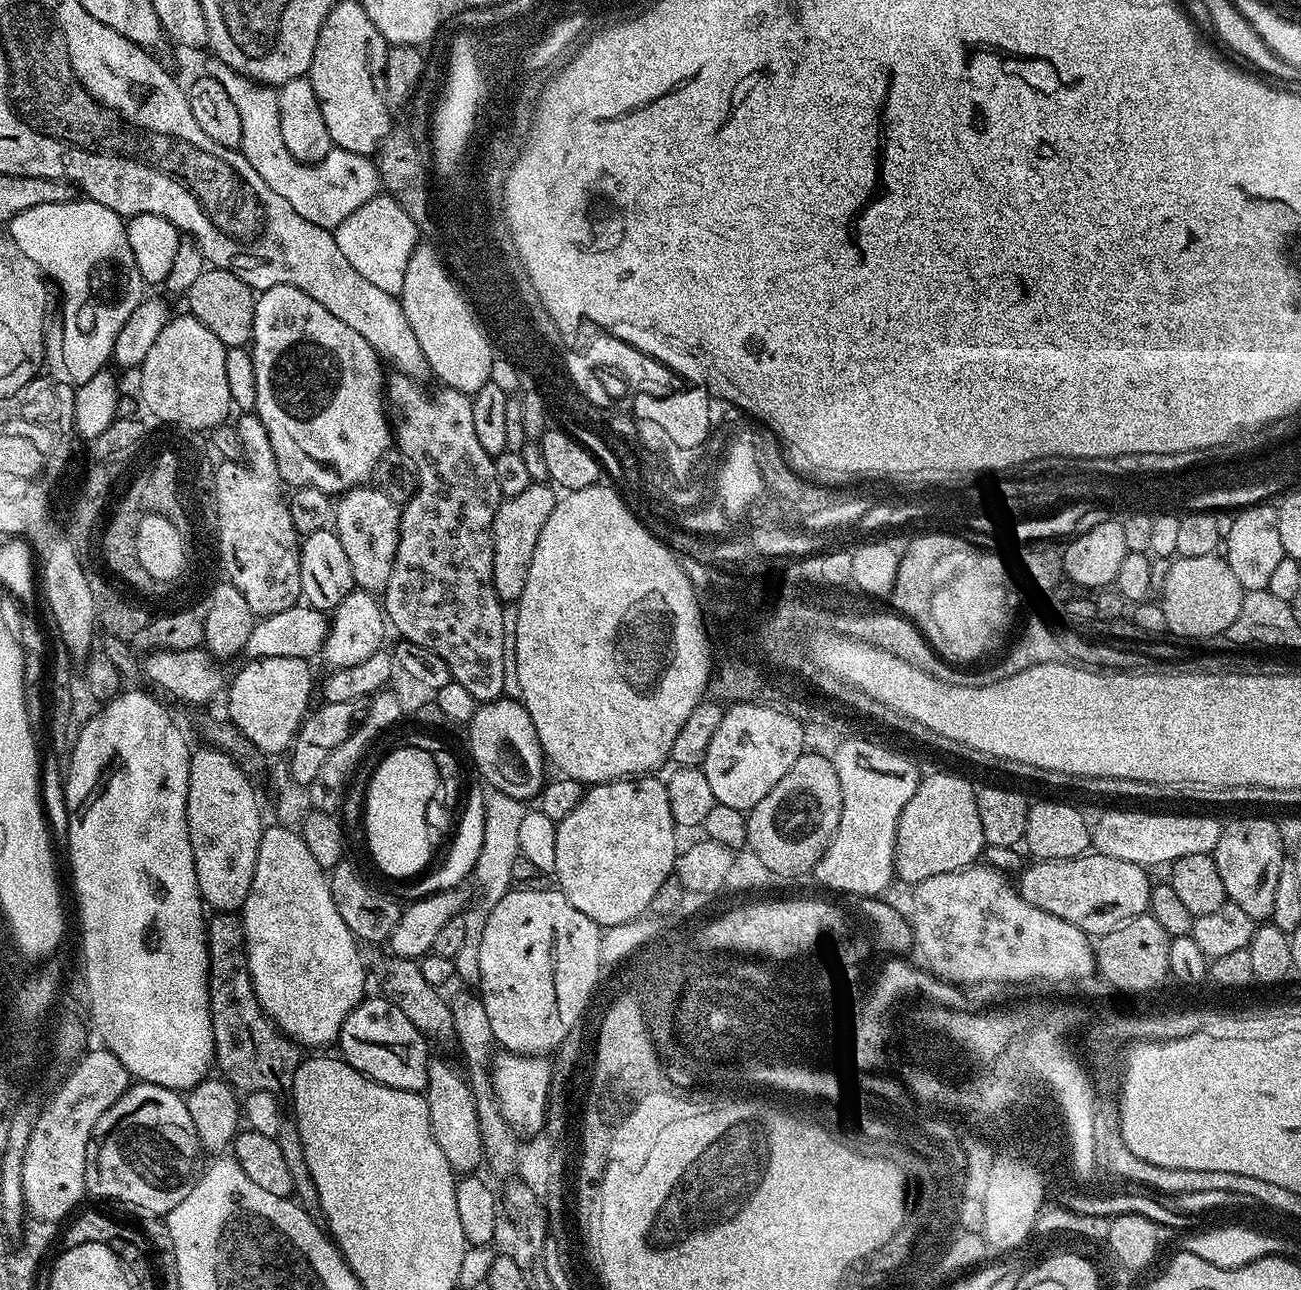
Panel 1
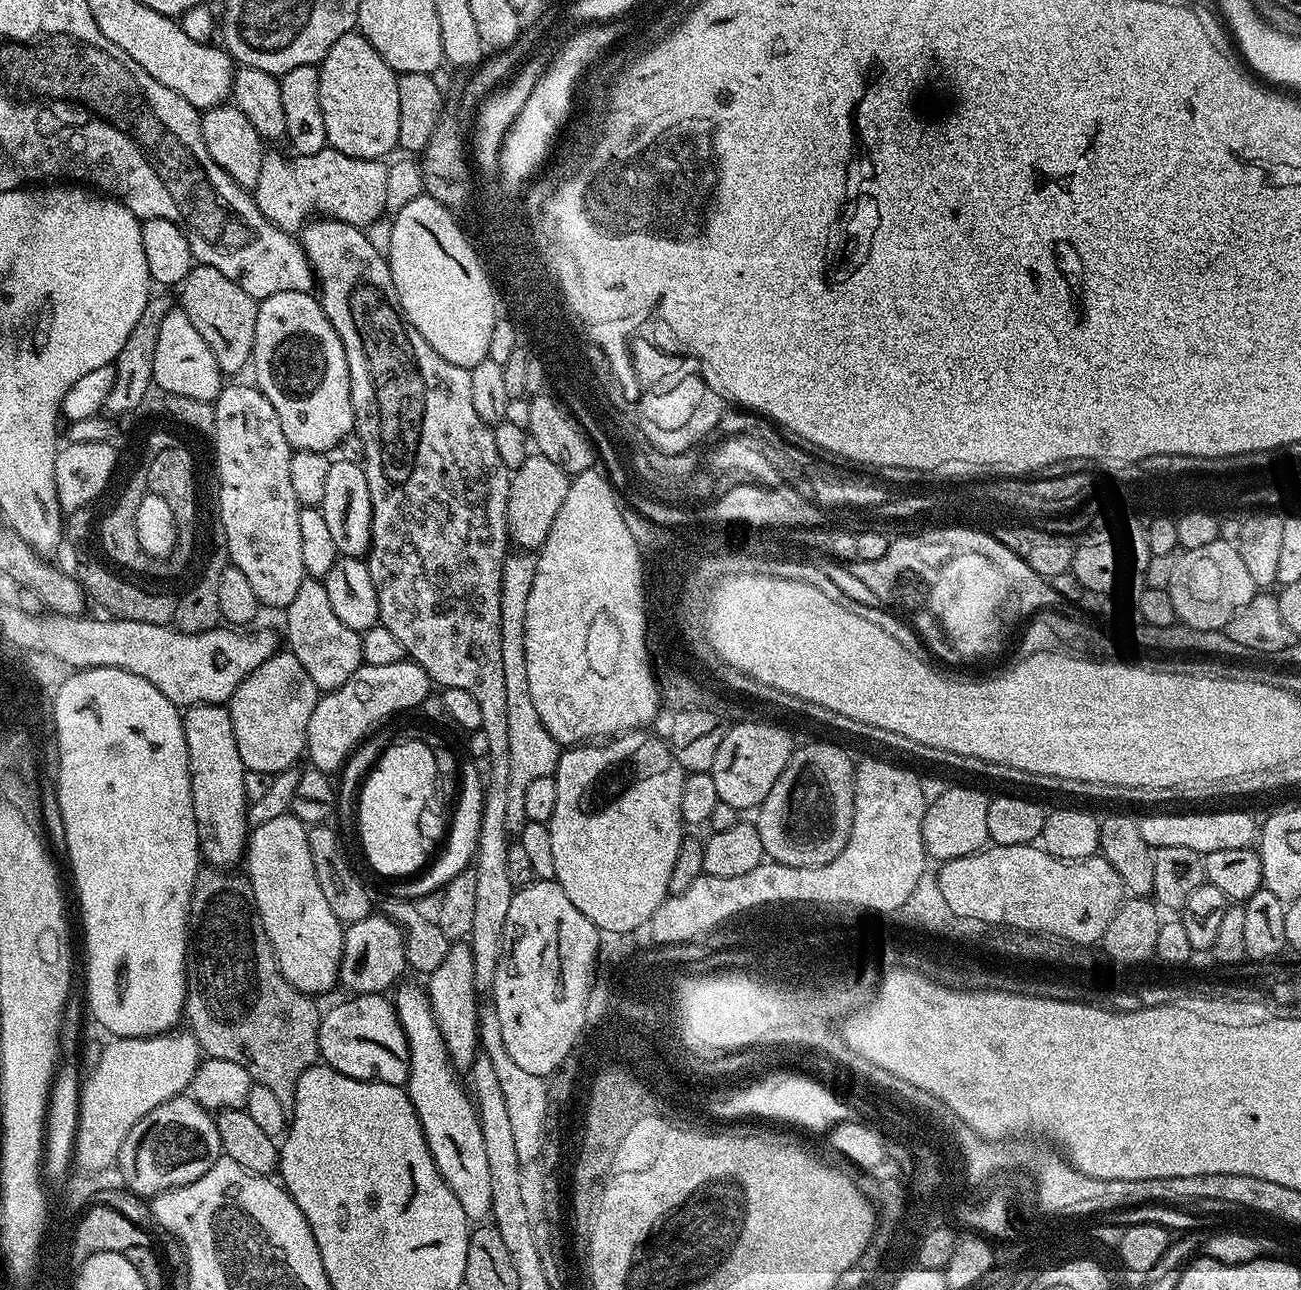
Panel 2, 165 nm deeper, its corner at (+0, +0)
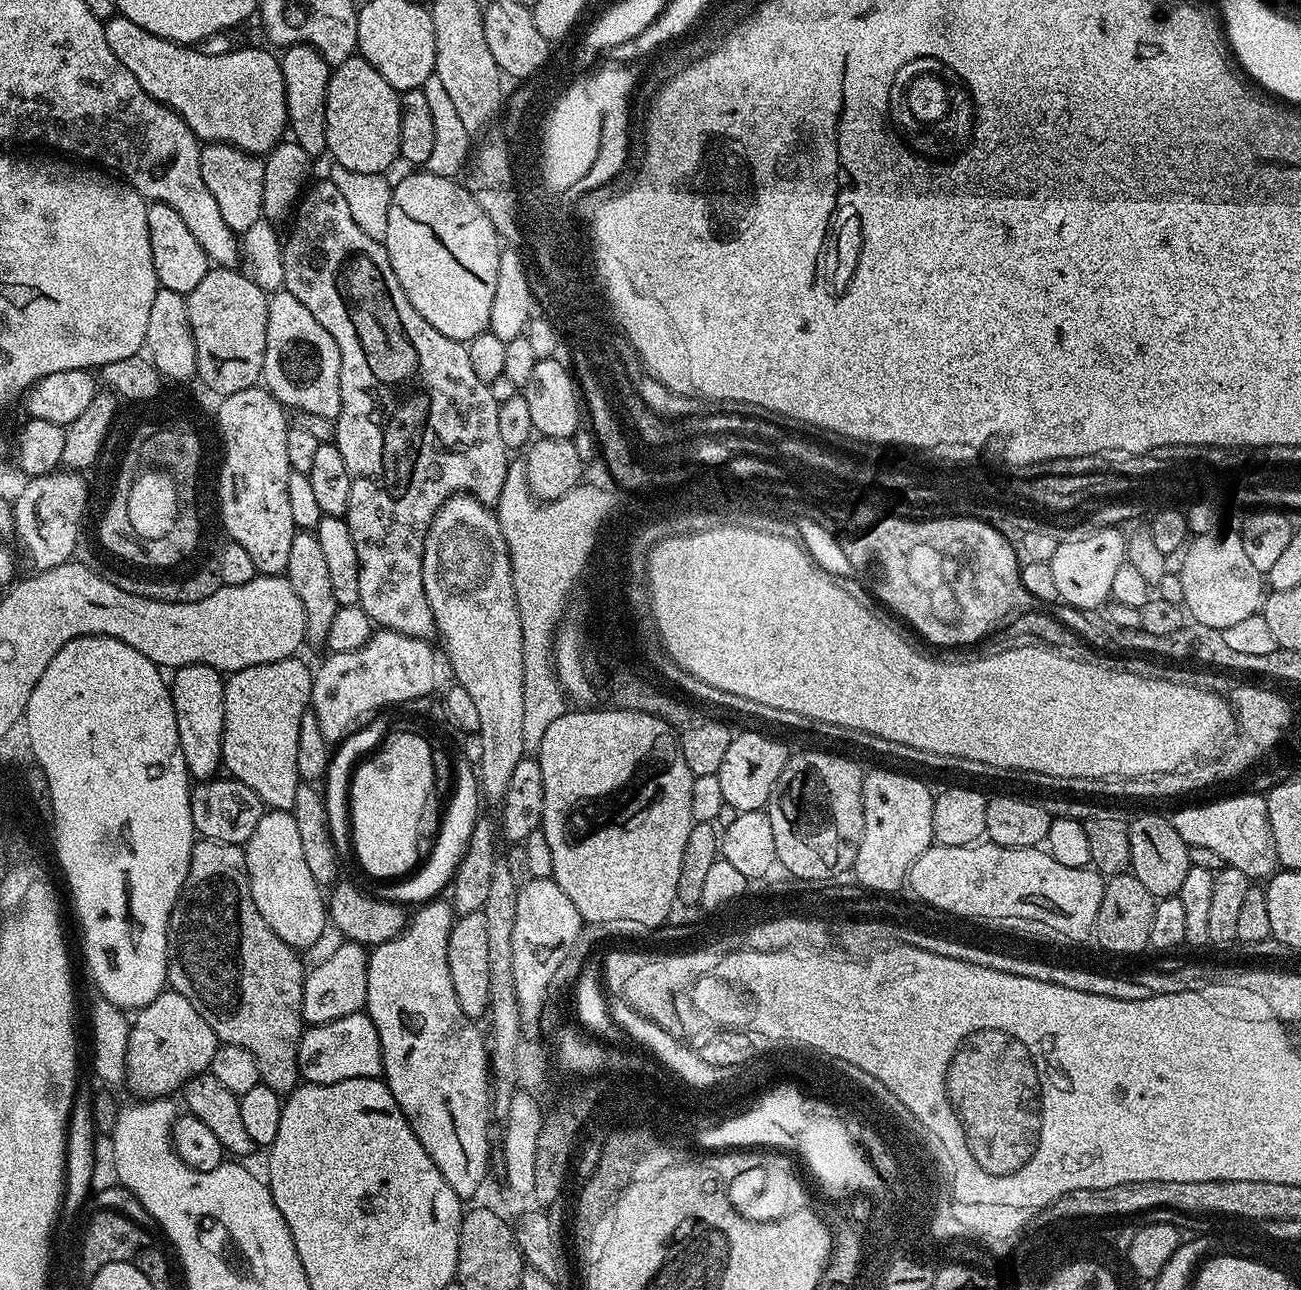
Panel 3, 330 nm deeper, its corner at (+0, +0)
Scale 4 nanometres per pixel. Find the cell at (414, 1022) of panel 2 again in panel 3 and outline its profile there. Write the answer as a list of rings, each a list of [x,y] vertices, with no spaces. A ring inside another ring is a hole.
[[[436,898],[417,907],[404,930],[390,942],[375,945],[368,953],[366,978],[366,1014],[378,1030],[382,1046],[383,1079],[410,1122],[418,1142],[430,1154],[434,1166],[450,1182],[450,1190],[461,1198],[472,1196],[488,1176],[488,1124],[490,1125],[490,1060],[486,1055],[486,1036],[479,1032],[477,1021],[462,1014],[450,982],[446,946],[454,913],[451,903]]]

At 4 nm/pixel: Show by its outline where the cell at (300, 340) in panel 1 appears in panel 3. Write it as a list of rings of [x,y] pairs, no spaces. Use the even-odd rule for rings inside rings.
[[[279,290],[271,293],[266,318],[266,358],[263,387],[267,388],[285,409],[309,412],[335,421],[340,413],[340,351],[316,321],[314,314],[294,298]]]

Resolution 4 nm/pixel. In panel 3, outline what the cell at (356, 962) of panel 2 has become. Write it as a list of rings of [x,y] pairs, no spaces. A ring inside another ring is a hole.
[[[344,940],[326,962],[313,967],[305,975],[302,1006],[305,1025],[334,1022],[338,1018],[346,1018],[346,1014],[365,1011],[368,953],[369,949],[365,945]]]

